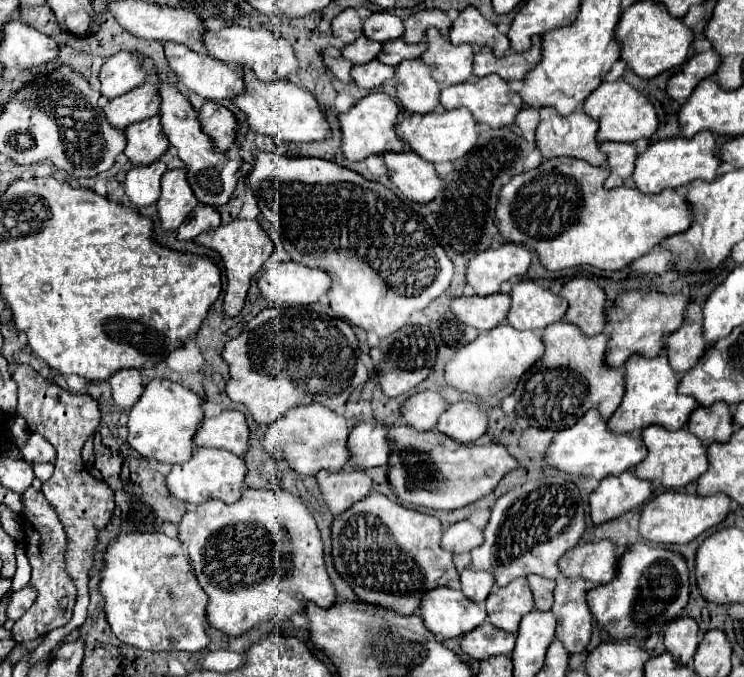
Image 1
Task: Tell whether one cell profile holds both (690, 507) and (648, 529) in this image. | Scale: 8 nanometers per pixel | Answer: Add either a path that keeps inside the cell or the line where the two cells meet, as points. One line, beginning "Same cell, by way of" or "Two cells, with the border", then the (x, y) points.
Same cell, by way of (665, 515)

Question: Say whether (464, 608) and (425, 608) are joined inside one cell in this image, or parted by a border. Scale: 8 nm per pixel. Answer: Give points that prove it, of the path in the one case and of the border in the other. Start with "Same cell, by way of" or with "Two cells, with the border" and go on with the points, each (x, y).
Same cell, by way of (445, 611)

